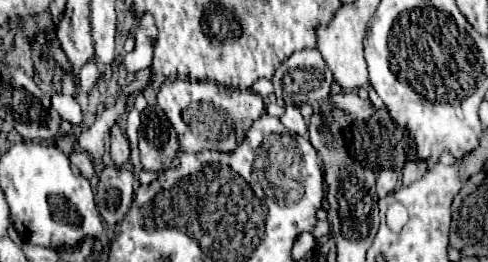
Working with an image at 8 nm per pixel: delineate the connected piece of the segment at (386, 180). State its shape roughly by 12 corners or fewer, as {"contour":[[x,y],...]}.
{"contour":[[392,169],[377,173],[377,195],[389,195],[397,187]]}

